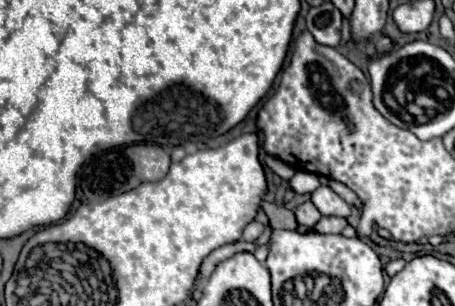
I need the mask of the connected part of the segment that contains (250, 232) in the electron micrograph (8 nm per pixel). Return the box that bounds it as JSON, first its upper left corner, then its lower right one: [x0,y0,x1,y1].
[240,221,264,241]

